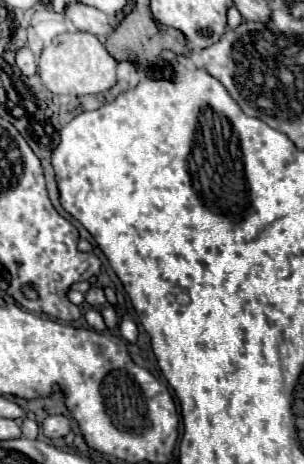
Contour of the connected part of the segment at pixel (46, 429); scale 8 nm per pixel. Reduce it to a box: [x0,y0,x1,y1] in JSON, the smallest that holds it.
[43,415,73,439]

